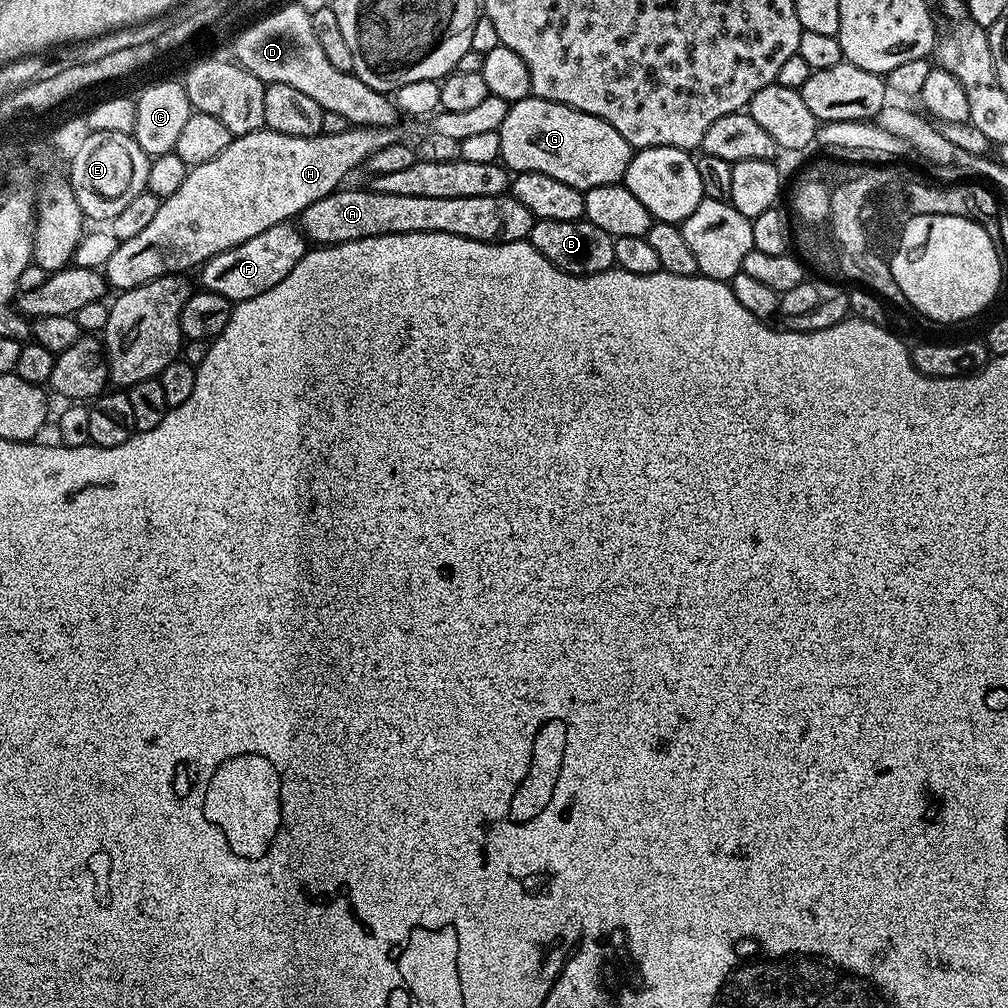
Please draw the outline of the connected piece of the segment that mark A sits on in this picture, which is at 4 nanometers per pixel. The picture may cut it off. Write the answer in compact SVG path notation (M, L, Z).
M336 189L325 198L312 202L300 213L298 224L305 239L318 246L329 244L345 244L357 241L358 238L382 237L392 233L450 233L458 234L458 238L470 238L487 244L505 244L527 240L534 223L534 217L522 202L518 202L511 194L491 196L490 198L431 198L425 196L401 196L397 194L376 193L372 189L346 190Z

